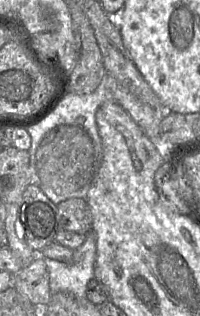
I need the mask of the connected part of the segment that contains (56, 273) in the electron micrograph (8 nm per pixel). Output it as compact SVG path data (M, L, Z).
M92 229L85 235L84 243L74 250L70 263L44 258L51 295L66 292L77 298L86 298L87 284L95 277L96 237Z

